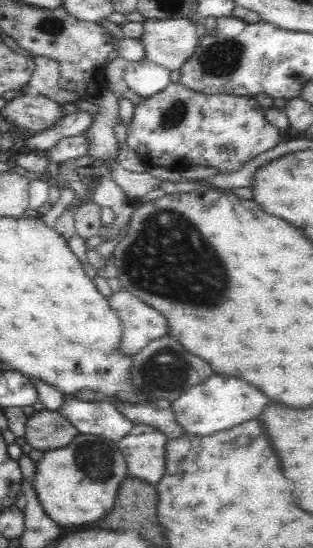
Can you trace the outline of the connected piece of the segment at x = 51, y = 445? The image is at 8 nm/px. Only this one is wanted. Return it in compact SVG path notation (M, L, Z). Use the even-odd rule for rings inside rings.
M38 410L24 422L23 437L34 449L47 452L68 445L77 429L57 410Z

